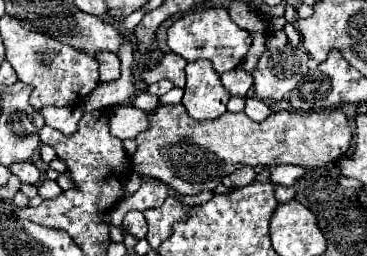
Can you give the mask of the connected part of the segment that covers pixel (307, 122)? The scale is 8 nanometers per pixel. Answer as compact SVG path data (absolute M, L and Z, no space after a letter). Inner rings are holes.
M183 104L175 106L157 106L151 114L151 126L149 130L141 132L137 136L137 152L133 154L135 172L139 176L151 176L163 180L167 186L177 190L183 196L195 196L203 190L215 190L225 176L233 174L241 166L281 166L281 164L295 164L301 168L321 168L331 162L337 162L345 156L345 152L351 146L351 126L343 110L331 110L331 112L297 112L297 110L279 110L273 112L263 122L253 122L245 112L229 114L215 120L197 122L189 118Z

